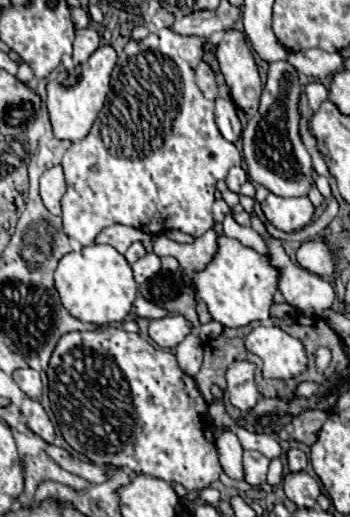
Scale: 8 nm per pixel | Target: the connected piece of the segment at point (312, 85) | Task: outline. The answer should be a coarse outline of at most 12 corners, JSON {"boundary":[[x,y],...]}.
{"boundary":[[319,80],[305,84],[309,106],[315,112],[327,98],[327,88]]}

